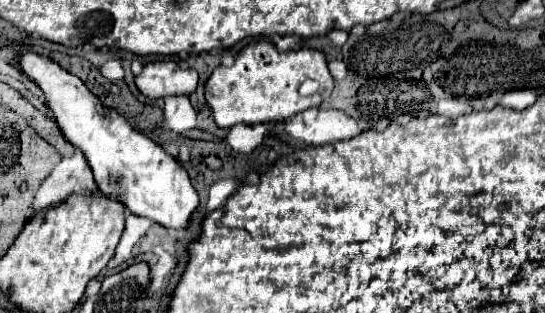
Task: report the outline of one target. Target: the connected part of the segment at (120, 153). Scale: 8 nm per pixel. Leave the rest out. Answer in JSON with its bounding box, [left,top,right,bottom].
[20,53,198,231]

